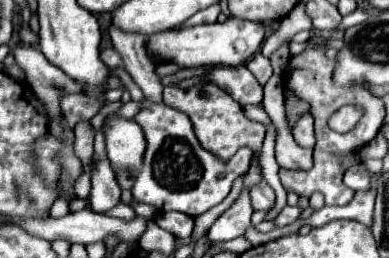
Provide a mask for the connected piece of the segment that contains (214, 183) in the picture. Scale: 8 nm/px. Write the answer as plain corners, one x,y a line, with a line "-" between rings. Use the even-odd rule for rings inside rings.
150,103
136,117
146,137
146,153
142,161
142,171
134,183
132,195
140,203
156,207
156,211
180,211
190,217
198,217
210,207
222,203
230,193
230,187
238,175
250,167
252,151
242,147
230,161
218,159
214,153
202,149
194,135
190,119
168,105
-
186,209
186,211
184,211

